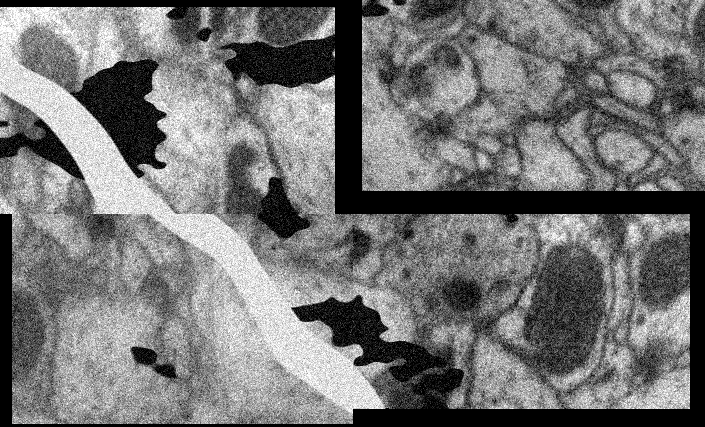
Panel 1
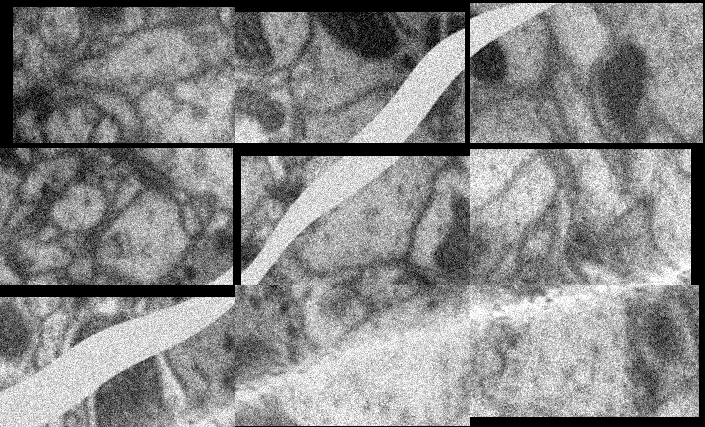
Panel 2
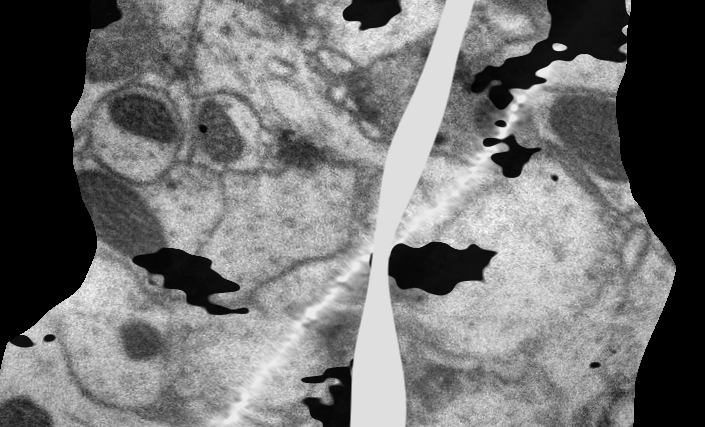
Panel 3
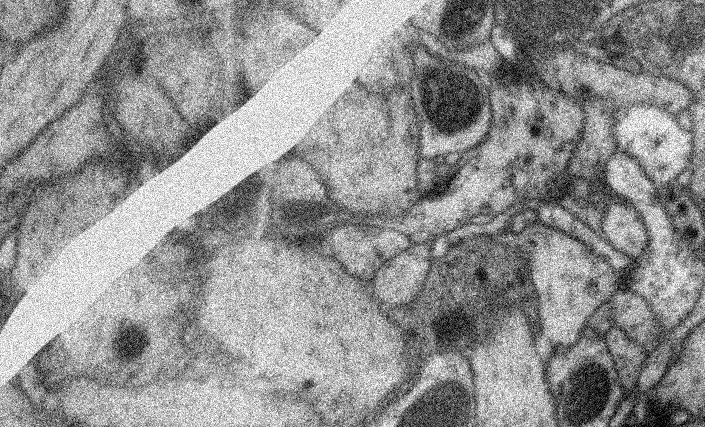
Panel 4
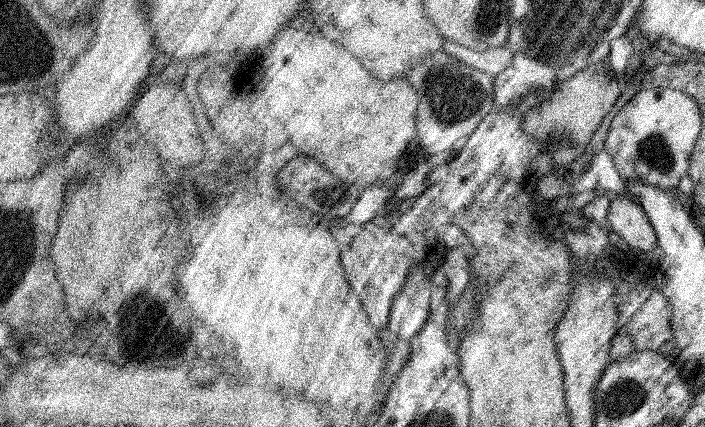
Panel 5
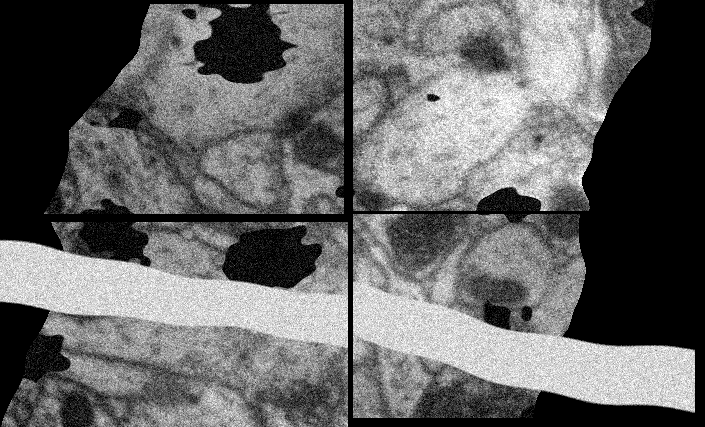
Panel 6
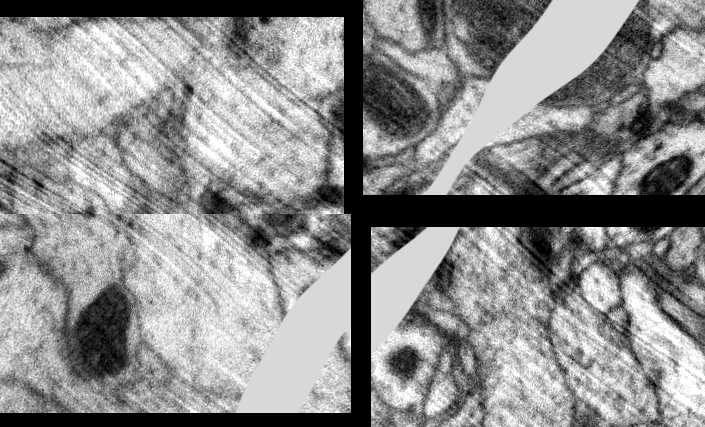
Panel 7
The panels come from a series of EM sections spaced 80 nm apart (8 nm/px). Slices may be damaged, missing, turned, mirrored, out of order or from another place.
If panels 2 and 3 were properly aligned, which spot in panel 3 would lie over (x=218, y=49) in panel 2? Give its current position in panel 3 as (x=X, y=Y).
(x=169, y=71)

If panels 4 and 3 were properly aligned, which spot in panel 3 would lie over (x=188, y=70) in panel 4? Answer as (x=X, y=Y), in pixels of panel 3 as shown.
(x=227, y=358)

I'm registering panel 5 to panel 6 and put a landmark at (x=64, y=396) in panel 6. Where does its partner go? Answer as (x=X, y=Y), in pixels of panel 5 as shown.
(x=619, y=414)

